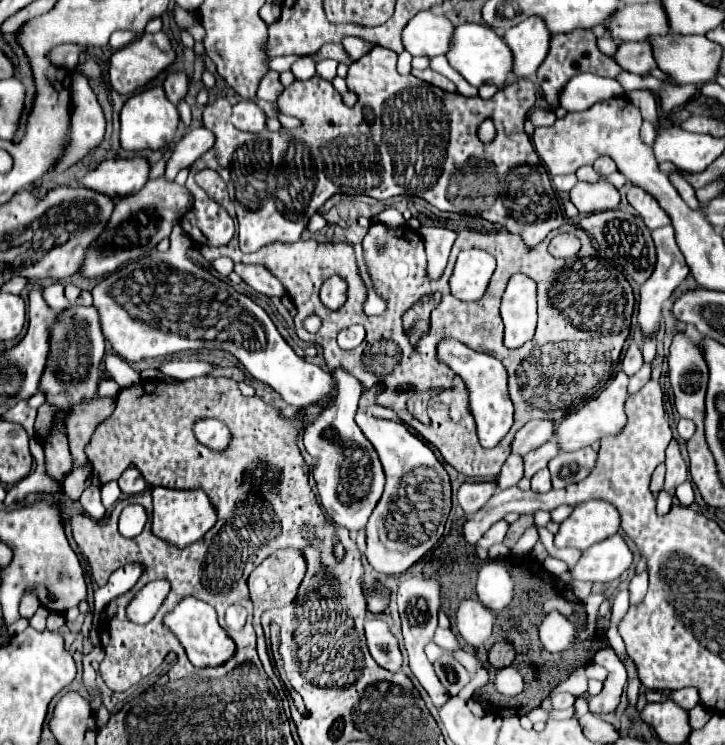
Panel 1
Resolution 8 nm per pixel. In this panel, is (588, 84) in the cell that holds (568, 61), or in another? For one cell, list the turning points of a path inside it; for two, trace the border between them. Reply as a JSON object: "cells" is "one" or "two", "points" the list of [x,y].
{"cells":"two","points":[[560,94],[561,90],[570,82],[570,79],[573,79],[574,75],[577,74],[586,74],[588,72],[601,75],[602,77],[615,78]]}

